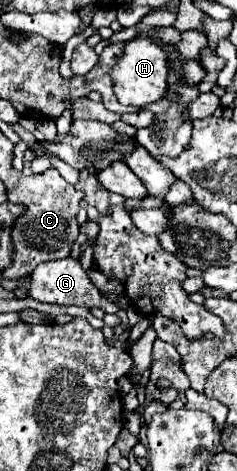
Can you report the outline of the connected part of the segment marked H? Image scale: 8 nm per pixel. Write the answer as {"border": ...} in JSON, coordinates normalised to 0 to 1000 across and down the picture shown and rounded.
{"border":[[[578,79],[527,91],[519,117],[460,159],[477,168],[477,193],[511,223],[595,227],[671,214],[688,210],[688,189],[705,185],[705,113],[654,87],[620,79]]]}

